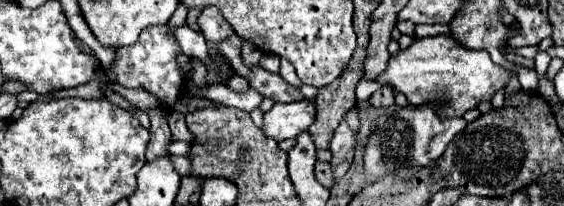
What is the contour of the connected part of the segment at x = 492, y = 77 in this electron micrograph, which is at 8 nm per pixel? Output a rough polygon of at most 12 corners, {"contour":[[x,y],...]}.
{"contour":[[415,38],[375,82],[463,116],[511,72],[453,38]]}

